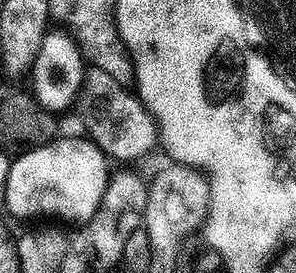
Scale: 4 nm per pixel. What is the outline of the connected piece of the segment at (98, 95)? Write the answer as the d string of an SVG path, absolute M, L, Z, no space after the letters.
M91 67L84 72L77 108L83 120L82 131L112 162L135 161L157 145L155 120L134 92L119 85L113 75Z

